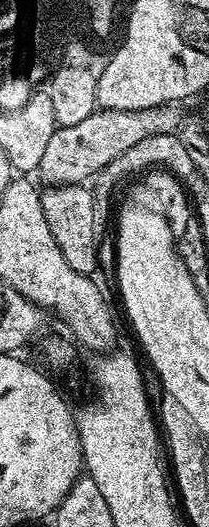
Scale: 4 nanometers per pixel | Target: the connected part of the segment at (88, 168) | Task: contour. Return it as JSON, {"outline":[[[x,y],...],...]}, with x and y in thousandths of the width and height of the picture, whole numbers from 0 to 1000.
{"outline":[[[727,201],[699,209],[469,205],[435,220],[416,220],[416,228],[378,228],[378,235],[278,239],[273,249],[244,258],[244,268],[225,271],[225,283],[206,287],[187,332],[196,330],[201,342],[234,353],[421,347],[464,323],[689,260],[751,252],[833,252],[861,241],[876,224],[828,209],[842,207],[789,201]]]}

